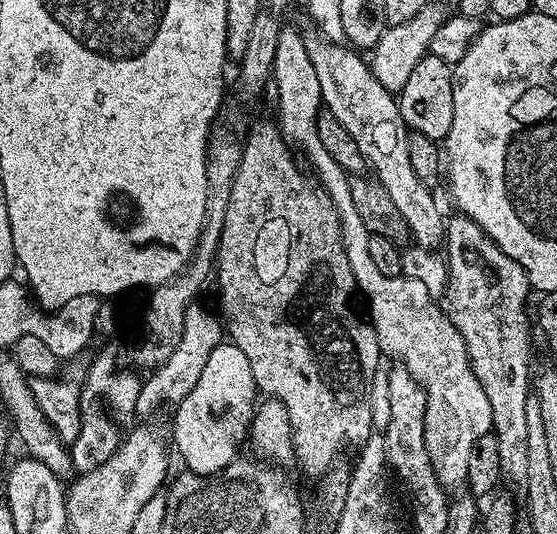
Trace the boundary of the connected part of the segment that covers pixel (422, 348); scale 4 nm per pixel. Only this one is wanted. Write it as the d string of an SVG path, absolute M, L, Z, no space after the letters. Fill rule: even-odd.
M279 31L276 42L276 58L272 73L273 87L278 87L278 116L276 123L282 129L283 136L295 149L303 148L306 151L305 163L312 169L319 185L325 188L338 212L338 221L342 227L342 241L346 247L348 264L352 266L354 283L357 291L366 295L366 304L370 307L369 323L374 326L374 333L378 339L378 347L383 353L395 356L397 363L416 378L416 382L426 392L426 421L424 422L424 442L428 450L428 458L432 458L432 470L436 470L436 478L443 488L453 490L461 489L466 483L468 474L468 458L472 455L472 446L476 446L476 438L492 431L492 405L488 402L488 394L484 394L484 386L480 386L480 378L470 365L468 350L464 338L452 326L445 311L436 305L436 297L420 282L411 276L388 276L372 262L368 255L368 238L371 232L364 226L360 214L356 212L356 205L352 202L352 192L348 173L333 160L332 154L324 150L324 142L320 142L318 133L318 114L323 111L324 105L320 94L320 81L316 79L316 70L312 66L312 58L308 58L306 41L301 35L294 32Z

